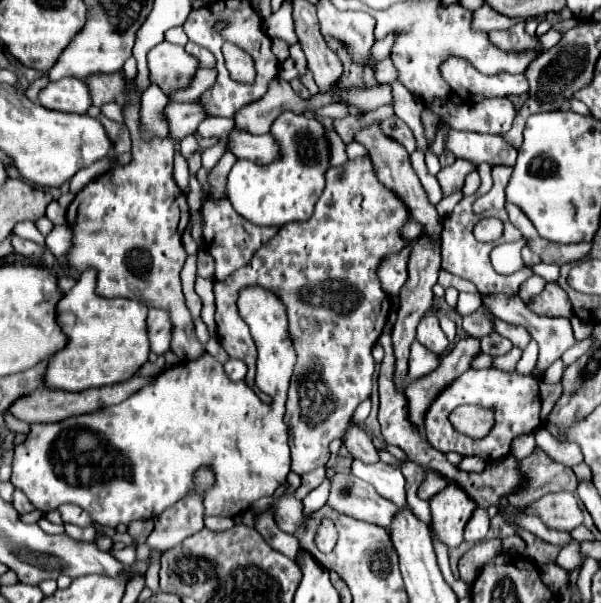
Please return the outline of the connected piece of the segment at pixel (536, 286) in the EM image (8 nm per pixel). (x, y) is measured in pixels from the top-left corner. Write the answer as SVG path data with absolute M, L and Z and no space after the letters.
M532 275L530 279L526 279L526 281L520 285L518 295L522 297L522 301L524 301L524 303L528 303L532 297L536 297L536 295L544 289L544 285L546 285L546 281L544 281L544 279L540 279L538 275Z

